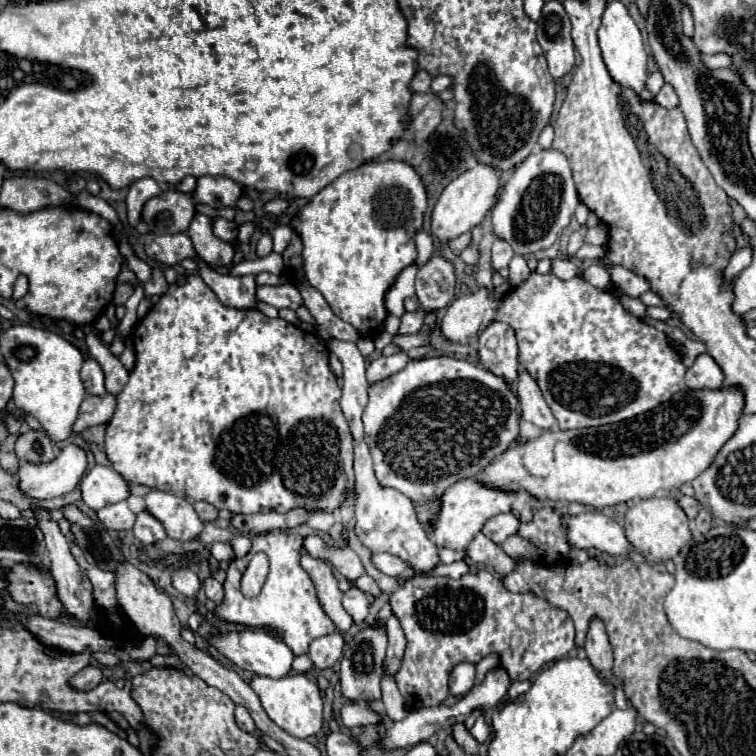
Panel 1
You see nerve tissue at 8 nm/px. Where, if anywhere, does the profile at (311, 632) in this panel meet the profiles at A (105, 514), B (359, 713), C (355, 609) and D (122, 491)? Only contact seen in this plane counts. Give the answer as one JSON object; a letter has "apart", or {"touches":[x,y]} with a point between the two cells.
{"A":"apart","B":"apart","C":"apart","D":"apart"}

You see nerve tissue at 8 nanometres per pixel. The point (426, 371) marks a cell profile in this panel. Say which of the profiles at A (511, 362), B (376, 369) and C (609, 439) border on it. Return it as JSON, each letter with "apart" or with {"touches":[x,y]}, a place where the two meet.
{"A":{"touches":[496,375]},"B":{"touches":[390,374]},"C":{"touches":[497,457]}}

